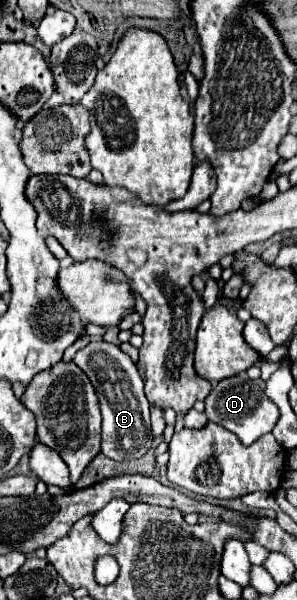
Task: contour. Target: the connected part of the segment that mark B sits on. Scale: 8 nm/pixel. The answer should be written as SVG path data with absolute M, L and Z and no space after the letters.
M90 342L82 352L76 352L74 362L90 378L102 410L102 452L112 460L136 460L152 446L150 410L144 396L142 378L136 364L120 346L110 342Z

